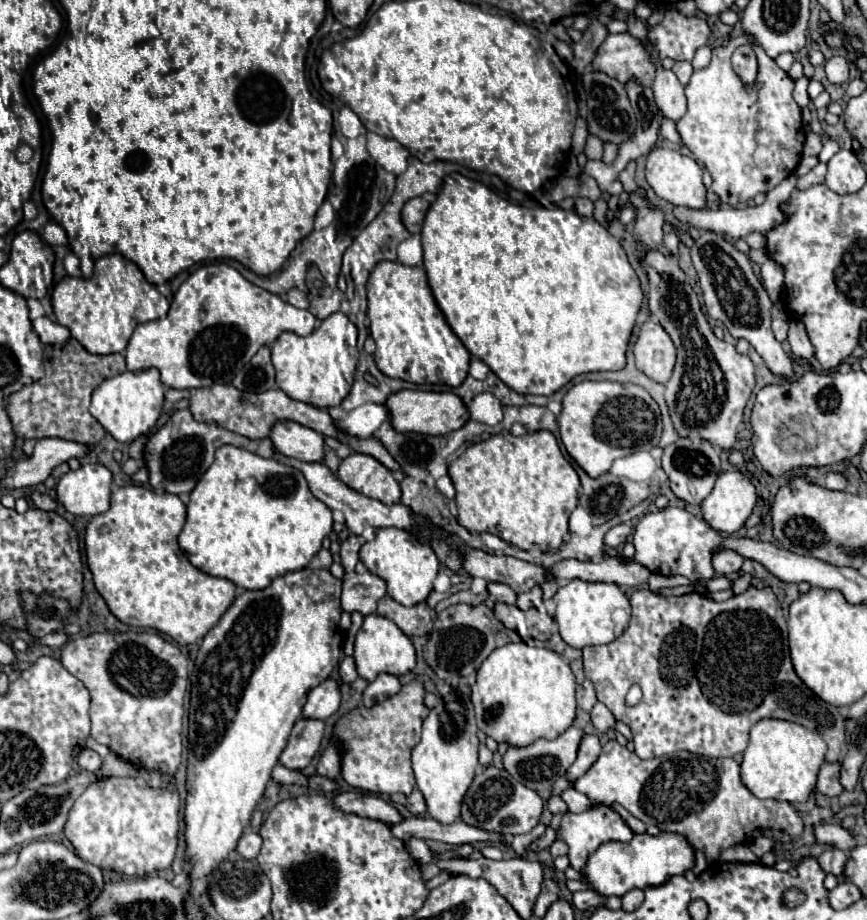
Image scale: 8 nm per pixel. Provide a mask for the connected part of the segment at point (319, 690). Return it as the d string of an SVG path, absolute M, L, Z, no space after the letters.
M325 679L319 687L315 687L303 705L303 719L327 719L331 717L341 703L341 693L337 687L337 681Z

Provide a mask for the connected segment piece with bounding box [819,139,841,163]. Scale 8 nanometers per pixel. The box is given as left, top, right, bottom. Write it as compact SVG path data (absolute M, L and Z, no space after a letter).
M829 139L829 141L823 145L823 151L819 153L819 161L821 161L821 163L827 163L827 161L829 161L829 159L839 151L839 149L841 149L839 143L833 141L833 139Z

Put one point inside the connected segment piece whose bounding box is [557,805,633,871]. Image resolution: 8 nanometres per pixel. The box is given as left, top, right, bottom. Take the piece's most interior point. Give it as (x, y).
(583, 832)

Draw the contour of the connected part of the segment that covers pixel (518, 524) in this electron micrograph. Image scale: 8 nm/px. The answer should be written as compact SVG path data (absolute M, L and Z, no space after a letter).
M509 431L467 447L451 465L457 521L471 533L493 533L503 541L531 551L559 549L571 511L577 505L579 477L563 457L551 431L515 437Z

